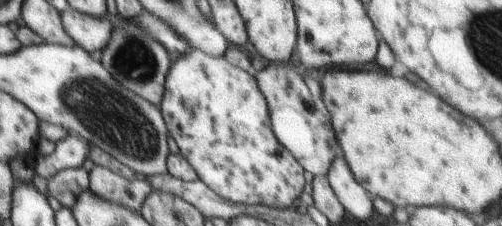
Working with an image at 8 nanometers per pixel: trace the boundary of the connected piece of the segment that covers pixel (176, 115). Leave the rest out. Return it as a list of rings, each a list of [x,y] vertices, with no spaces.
[[[192,49],[173,61],[165,87],[160,107],[166,126],[175,139],[180,154],[186,156],[198,172],[199,179],[209,189],[238,204],[291,208],[291,201],[295,203],[295,199],[299,199],[305,189],[303,167],[275,137],[268,103],[259,89],[257,77],[229,63],[224,56],[210,56],[201,50]]]

